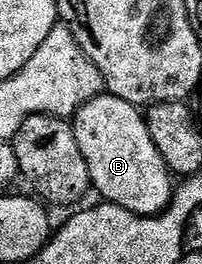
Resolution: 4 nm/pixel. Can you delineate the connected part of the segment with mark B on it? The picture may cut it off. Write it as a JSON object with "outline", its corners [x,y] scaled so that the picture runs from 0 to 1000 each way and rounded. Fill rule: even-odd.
{"outline":[[[520,348],[431,386],[351,466],[386,576],[406,576],[446,652],[450,716],[480,720],[520,769],[624,788],[693,826],[757,826],[827,795],[861,731],[861,663],[762,561],[718,436],[678,402]]]}

